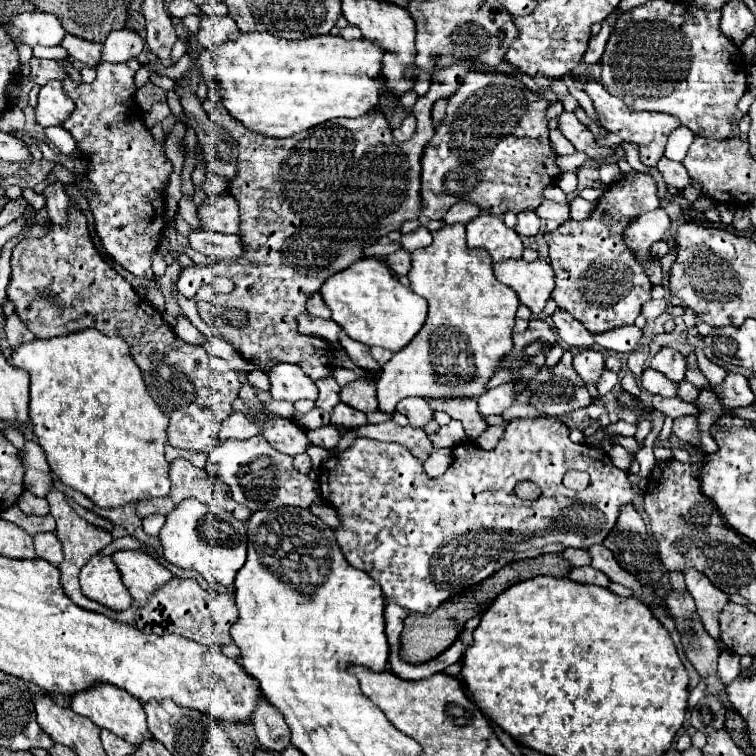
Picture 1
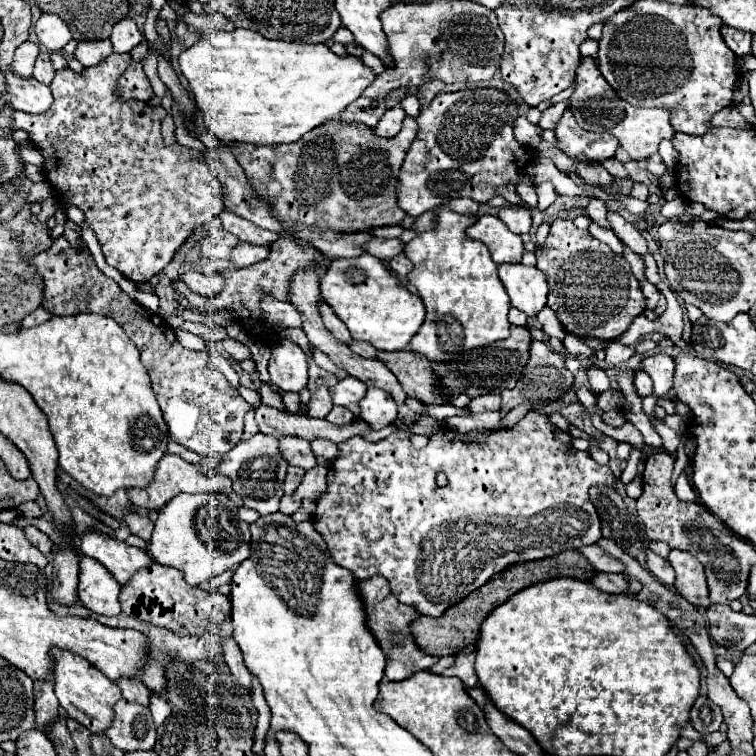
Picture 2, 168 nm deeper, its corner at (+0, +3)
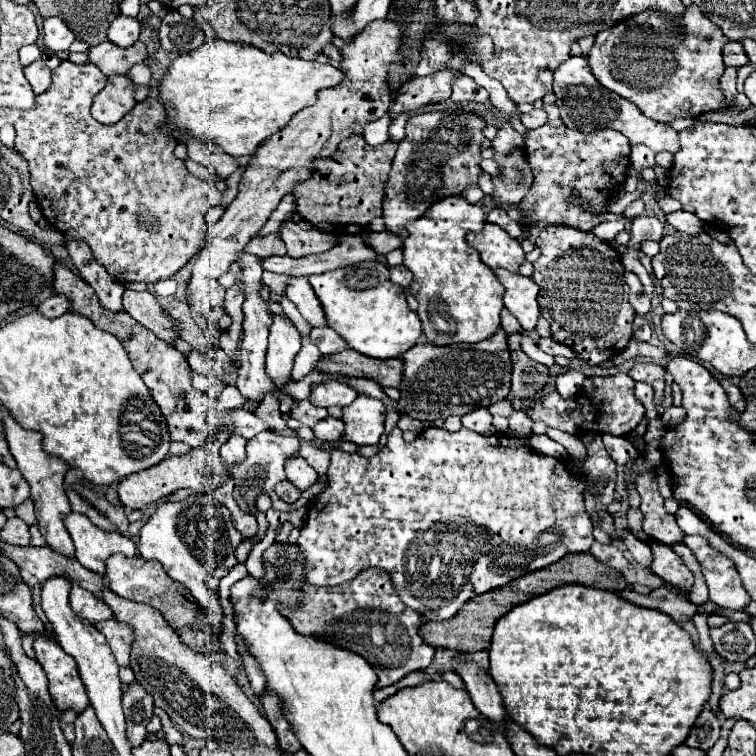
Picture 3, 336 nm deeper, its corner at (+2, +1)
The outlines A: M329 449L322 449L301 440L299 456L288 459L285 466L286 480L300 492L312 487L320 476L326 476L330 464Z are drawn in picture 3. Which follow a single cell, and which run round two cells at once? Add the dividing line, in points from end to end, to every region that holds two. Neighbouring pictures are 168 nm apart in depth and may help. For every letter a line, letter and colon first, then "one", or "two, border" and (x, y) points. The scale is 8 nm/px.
A: two, border (299, 456), (307, 462), (319, 477)

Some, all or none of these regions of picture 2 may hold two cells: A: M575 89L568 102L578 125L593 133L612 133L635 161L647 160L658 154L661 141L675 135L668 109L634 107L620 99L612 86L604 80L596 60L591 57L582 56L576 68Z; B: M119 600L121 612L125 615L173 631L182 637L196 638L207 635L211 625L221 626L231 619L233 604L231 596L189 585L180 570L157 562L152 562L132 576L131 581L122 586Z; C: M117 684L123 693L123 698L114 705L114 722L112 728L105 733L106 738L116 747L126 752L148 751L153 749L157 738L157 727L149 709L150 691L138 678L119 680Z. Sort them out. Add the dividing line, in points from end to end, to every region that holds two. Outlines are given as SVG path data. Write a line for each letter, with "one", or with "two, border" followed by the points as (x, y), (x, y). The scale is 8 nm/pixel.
A: one
B: one
C: two, border (122, 698), (135, 703), (148, 707)

